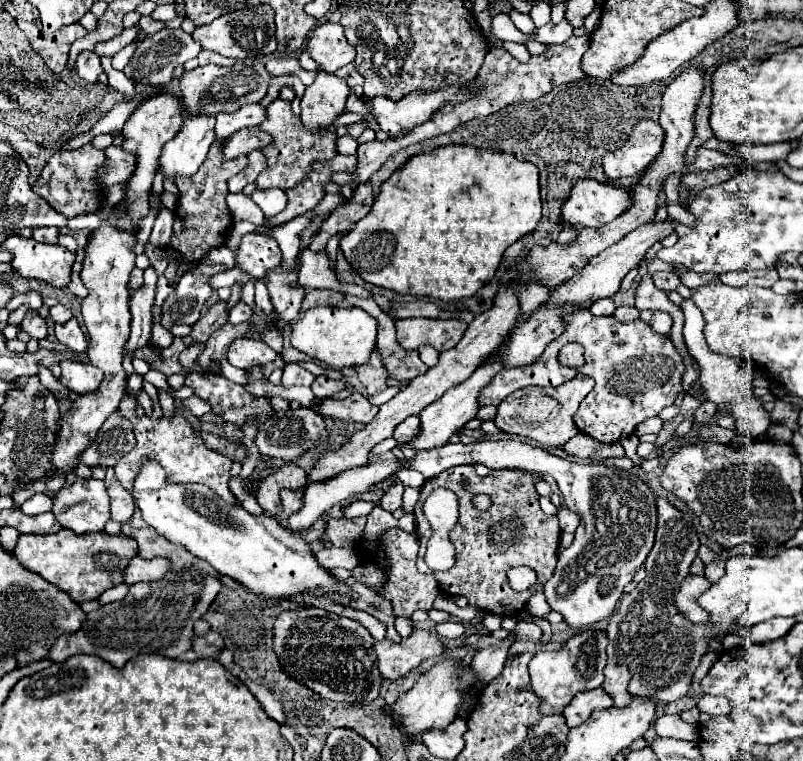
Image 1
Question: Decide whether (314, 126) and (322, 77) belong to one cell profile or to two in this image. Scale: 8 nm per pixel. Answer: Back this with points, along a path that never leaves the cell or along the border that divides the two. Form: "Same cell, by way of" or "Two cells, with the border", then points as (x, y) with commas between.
Same cell, by way of (325, 106)

